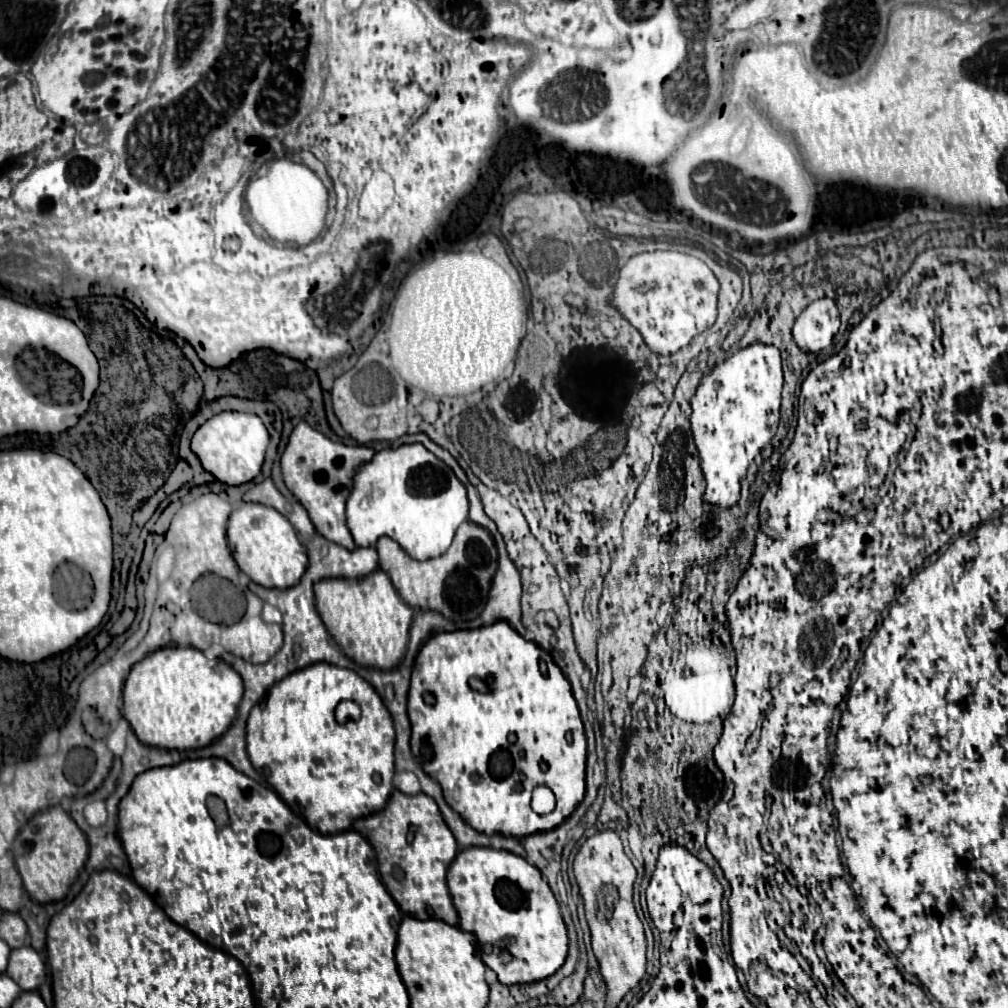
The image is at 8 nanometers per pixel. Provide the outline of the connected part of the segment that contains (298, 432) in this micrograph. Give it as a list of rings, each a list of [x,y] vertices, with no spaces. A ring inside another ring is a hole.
[[[301,421],[289,435],[287,447],[281,455],[281,473],[287,489],[301,501],[307,509],[315,529],[329,541],[343,545],[345,549],[355,549],[353,537],[345,523],[345,501],[351,491],[351,479],[355,469],[373,457],[373,449],[365,445],[343,445],[331,441],[321,431],[313,429],[307,421]]]

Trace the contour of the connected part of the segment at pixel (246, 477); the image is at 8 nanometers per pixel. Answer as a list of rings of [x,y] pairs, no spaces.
[[[223,411],[207,419],[191,437],[191,451],[199,457],[205,471],[227,485],[241,485],[255,479],[261,471],[265,449],[269,445],[269,433],[257,415]]]

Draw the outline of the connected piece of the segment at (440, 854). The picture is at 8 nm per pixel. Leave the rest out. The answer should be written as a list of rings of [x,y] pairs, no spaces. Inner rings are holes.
[[[395,789],[381,811],[357,819],[353,829],[363,833],[375,849],[381,879],[403,913],[417,919],[441,919],[449,925],[457,925],[457,911],[445,881],[445,871],[457,855],[457,843],[445,825],[437,803],[429,795],[405,795]]]

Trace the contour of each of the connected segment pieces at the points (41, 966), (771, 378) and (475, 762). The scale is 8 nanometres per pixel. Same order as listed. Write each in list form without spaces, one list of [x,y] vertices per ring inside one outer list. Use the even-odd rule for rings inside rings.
[[[25,945],[11,951],[7,975],[23,991],[33,991],[33,989],[39,989],[39,985],[45,981],[45,963],[33,947]]]
[[[755,343],[747,349],[741,349],[741,391],[739,393],[735,391],[735,375],[733,375],[733,381],[729,379],[729,359],[727,363],[719,365],[713,373],[709,373],[709,377],[699,385],[691,401],[691,407],[693,407],[691,427],[699,449],[701,467],[707,479],[705,501],[719,507],[731,507],[739,501],[741,477],[745,477],[749,463],[765,447],[763,441],[765,439],[769,441],[777,431],[783,383],[779,349],[775,349],[773,345]]]
[[[495,621],[491,625],[485,627],[477,627],[477,629],[463,629],[463,631],[443,631],[443,633],[433,633],[425,645],[421,647],[421,651],[417,653],[415,665],[413,665],[413,673],[411,673],[411,687],[409,687],[409,703],[407,703],[407,713],[411,719],[411,751],[417,757],[417,761],[421,763],[423,771],[435,779],[445,795],[445,801],[449,803],[449,807],[453,807],[473,829],[493,835],[493,833],[501,833],[501,835],[511,835],[511,837],[525,837],[531,833],[541,833],[541,831],[551,831],[553,827],[561,825],[565,821],[565,817],[569,817],[575,807],[581,803],[583,795],[585,795],[585,759],[587,759],[587,741],[585,741],[585,731],[583,731],[583,723],[579,717],[579,709],[577,709],[577,701],[573,699],[569,681],[565,679],[563,671],[553,663],[551,655],[537,647],[537,643],[533,641],[525,641],[513,627],[509,627],[509,623],[505,621]],[[471,677],[493,677],[495,683],[491,683],[491,693],[479,693],[475,689],[469,687],[469,679]],[[537,785],[547,785],[553,793],[555,793],[555,809],[549,815],[537,815],[531,809],[531,791]]]

